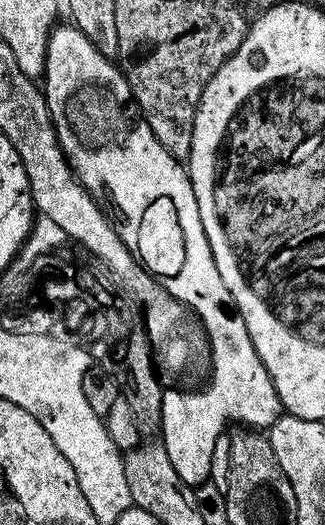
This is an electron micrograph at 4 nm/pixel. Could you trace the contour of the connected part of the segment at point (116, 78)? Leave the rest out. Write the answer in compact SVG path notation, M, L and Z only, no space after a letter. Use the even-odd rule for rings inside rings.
M71 24L65 26L57 25L52 30L48 47L45 52L45 66L42 75L42 89L44 99L48 105L48 111L52 117L52 126L56 130L56 139L64 153L64 159L68 162L68 167L72 169L72 173L80 183L84 185L84 190L91 198L95 198L101 207L106 208L110 215L110 221L115 229L116 235L124 241L124 246L135 254L139 259L140 265L157 279L162 288L174 297L198 319L208 335L209 348L212 355L210 381L203 388L177 388L165 389L164 399L162 400L162 412L160 413L160 424L162 427L162 445L166 448L166 456L170 456L170 464L174 464L174 472L178 472L178 476L183 482L190 487L197 487L201 482L209 479L211 472L211 456L215 441L222 432L220 426L224 422L224 418L256 418L256 422L260 428L271 428L276 421L282 416L282 407L280 405L280 397L274 388L274 384L270 380L270 376L266 372L266 368L262 364L262 360L258 356L258 352L254 352L254 344L250 340L250 332L246 332L246 320L236 310L236 305L232 299L230 288L226 288L226 284L222 284L222 276L218 276L218 268L214 264L214 256L210 252L210 244L206 240L206 232L202 228L202 220L198 216L198 200L196 199L196 188L191 178L188 177L188 171L174 156L170 156L170 152L166 152L166 148L162 148L162 144L158 144L158 140L154 136L154 132L150 132L150 124L146 124L146 120L140 115L140 110L132 101L132 89L130 84L124 79L124 71L113 59L107 58L98 48L94 48L94 44L90 44L90 40L86 40L86 36L82 36L82 32L77 30Z

